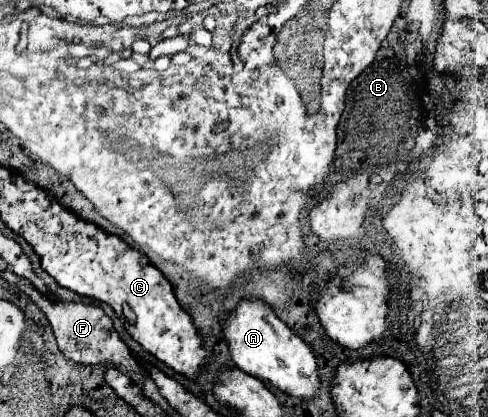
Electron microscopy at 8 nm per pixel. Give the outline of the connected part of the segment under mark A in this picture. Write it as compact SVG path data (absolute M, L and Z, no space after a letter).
M241 301L239 307L225 319L223 329L231 357L241 371L261 381L269 381L275 389L287 393L289 397L303 401L317 397L321 379L315 355L311 353L309 345L297 337L281 319L277 319L263 301Z

